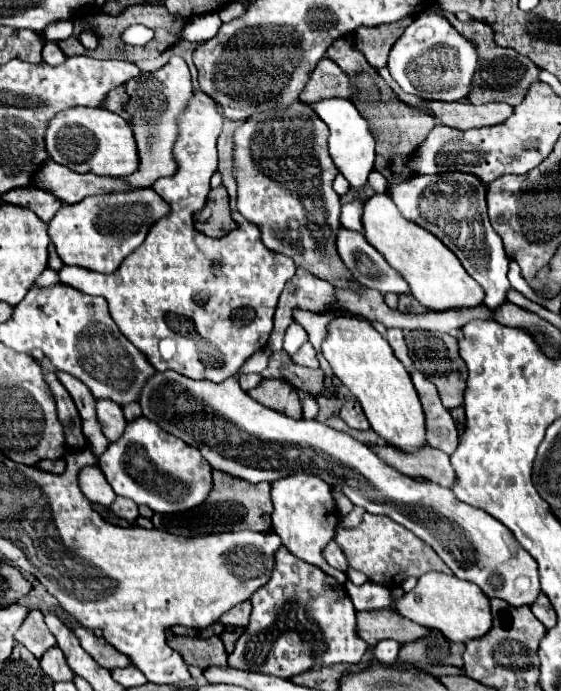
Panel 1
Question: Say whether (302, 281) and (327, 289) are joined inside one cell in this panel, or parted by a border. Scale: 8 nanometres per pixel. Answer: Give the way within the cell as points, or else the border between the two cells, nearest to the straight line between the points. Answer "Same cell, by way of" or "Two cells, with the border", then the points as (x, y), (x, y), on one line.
Same cell, by way of (315, 292)

